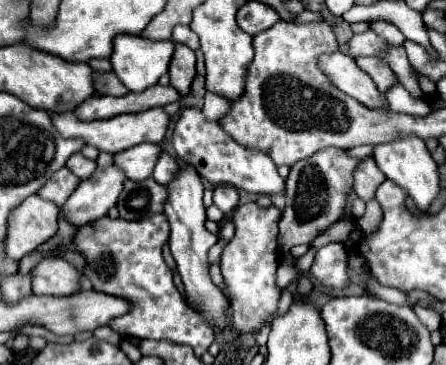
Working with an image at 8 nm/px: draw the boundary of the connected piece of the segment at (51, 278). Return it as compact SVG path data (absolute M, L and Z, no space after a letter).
M43 259L33 273L33 291L57 291L57 297L79 291L81 273L67 259Z

